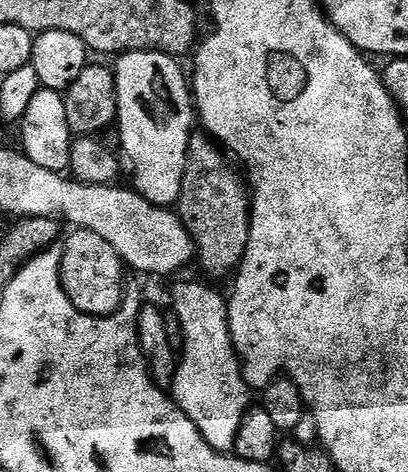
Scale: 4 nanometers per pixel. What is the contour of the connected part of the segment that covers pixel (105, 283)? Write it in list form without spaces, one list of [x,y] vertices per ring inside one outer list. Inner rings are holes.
[[[75,228],[72,235],[62,245],[59,279],[67,299],[83,315],[104,318],[120,308],[126,294],[123,271],[125,264],[120,255],[104,237],[92,230]]]

